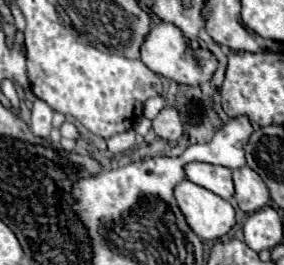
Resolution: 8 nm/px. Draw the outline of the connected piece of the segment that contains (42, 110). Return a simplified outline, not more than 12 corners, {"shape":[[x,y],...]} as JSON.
{"shape":[[33,102],[31,132],[49,138],[53,110],[41,102]]}

